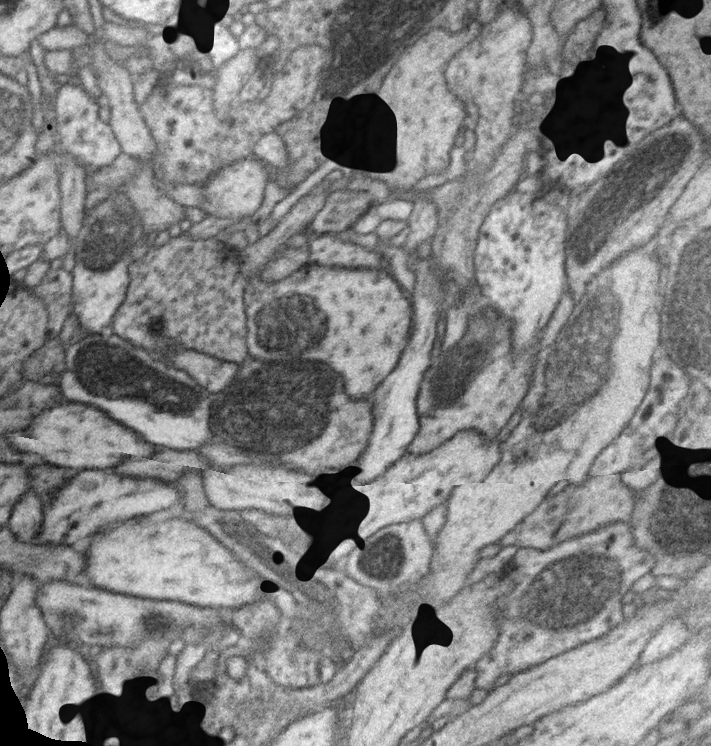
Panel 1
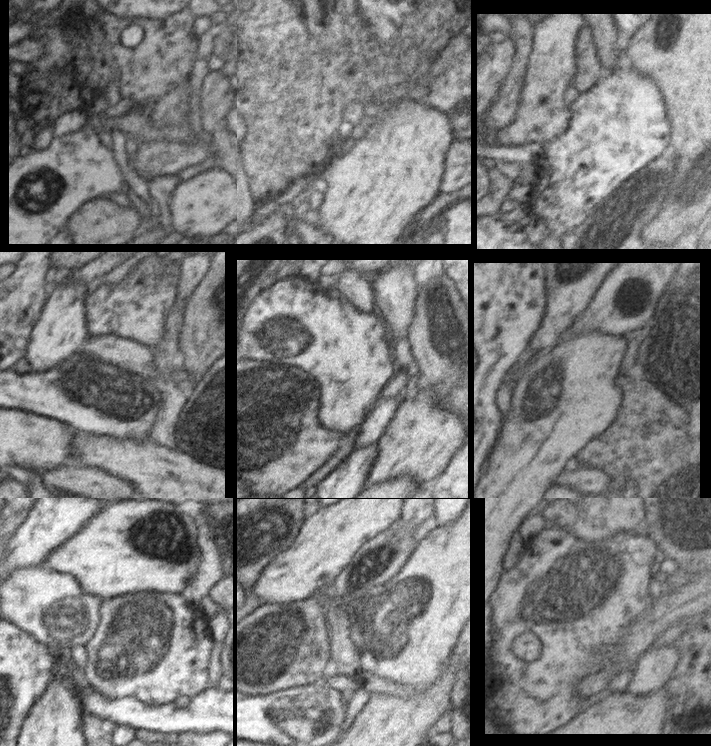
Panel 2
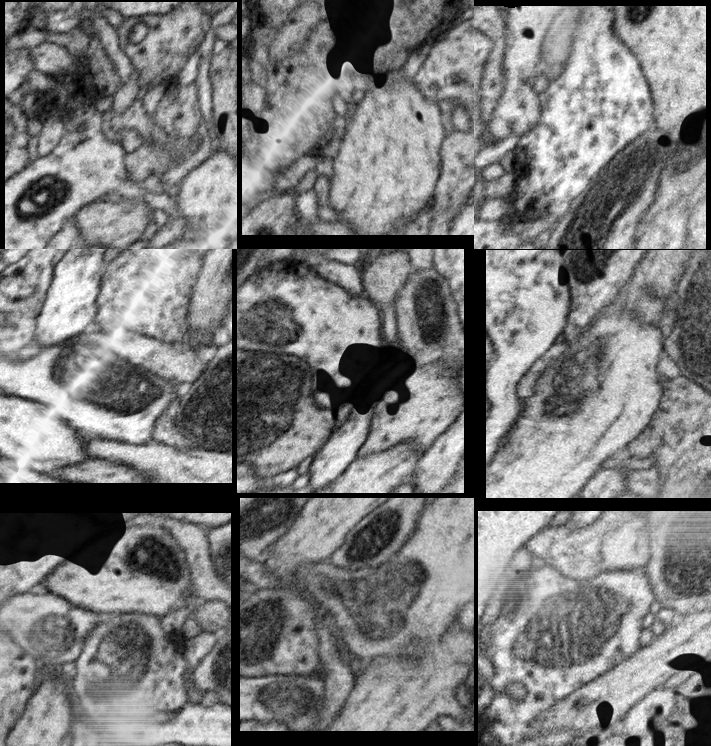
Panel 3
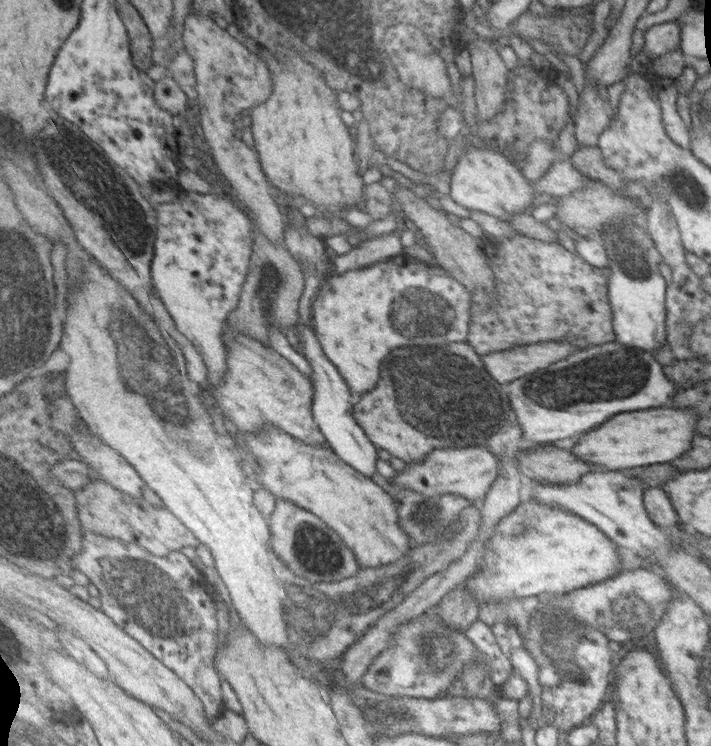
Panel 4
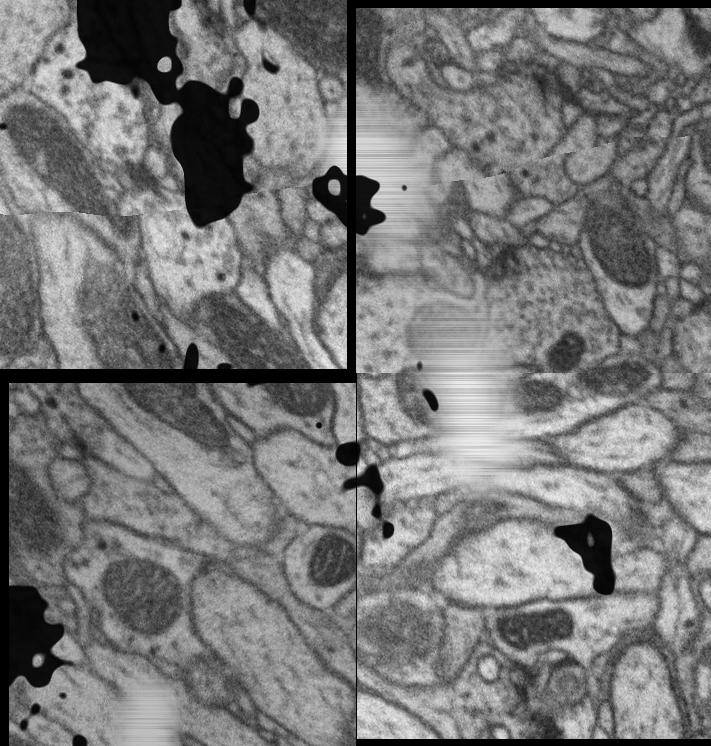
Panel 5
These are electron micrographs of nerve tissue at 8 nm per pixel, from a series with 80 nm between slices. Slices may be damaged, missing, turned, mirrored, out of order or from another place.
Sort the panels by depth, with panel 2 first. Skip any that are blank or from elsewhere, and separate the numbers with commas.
2, 3, 4, 1, 5

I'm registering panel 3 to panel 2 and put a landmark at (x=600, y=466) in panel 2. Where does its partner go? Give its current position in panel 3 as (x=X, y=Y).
(x=640, y=465)

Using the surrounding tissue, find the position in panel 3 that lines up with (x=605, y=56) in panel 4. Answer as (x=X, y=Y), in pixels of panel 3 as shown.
(x=115, y=69)

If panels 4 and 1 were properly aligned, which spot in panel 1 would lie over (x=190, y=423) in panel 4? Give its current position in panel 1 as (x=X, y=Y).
(x=538, y=420)

